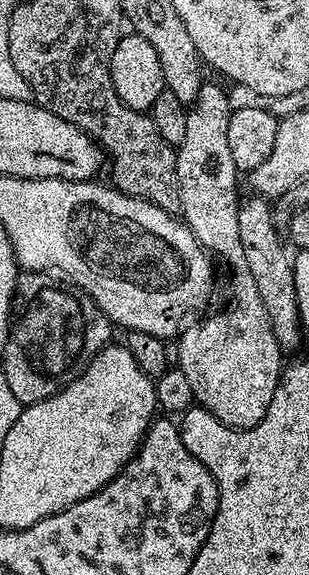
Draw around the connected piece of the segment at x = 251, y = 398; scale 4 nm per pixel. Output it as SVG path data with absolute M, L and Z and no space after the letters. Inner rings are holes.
M205 82L205 84L203 84L201 88L198 90L198 98L188 108L188 117L186 118L186 138L176 148L176 173L178 174L178 190L180 191L179 211L182 213L182 219L184 223L187 224L189 230L191 230L191 232L193 232L196 235L200 245L208 249L209 253L211 253L213 257L219 258L219 256L221 256L221 258L224 259L225 262L228 263L230 267L232 267L232 297L229 298L228 305L226 305L225 308L221 310L221 312L216 312L213 314L213 316L208 316L205 318L205 320L198 321L197 324L189 323L187 327L185 327L183 331L179 333L178 341L180 340L180 345L177 346L176 352L174 348L174 356L175 359L176 356L178 359L180 359L177 360L178 366L182 370L182 374L186 374L186 378L188 379L188 381L190 381L190 390L192 391L193 401L195 401L195 403L199 405L199 407L206 409L206 411L209 412L210 414L214 414L214 418L218 418L220 421L222 421L222 423L224 423L227 426L227 428L242 429L242 428L253 428L254 426L258 426L258 422L262 422L262 418L266 418L266 414L270 410L270 402L274 398L274 390L276 389L276 387L278 386L278 382L280 381L280 374L282 371L282 363L280 364L280 359L282 359L282 353L280 351L280 343L278 342L278 338L274 338L274 330L270 326L270 318L266 314L266 306L262 306L262 298L258 298L258 286L254 286L254 278L252 277L252 275L250 274L250 270L246 266L246 258L242 254L242 242L238 238L238 199L236 200L236 179L238 179L238 173L236 167L234 166L234 158L230 154L230 138L226 138L226 130L230 130L230 118L232 117L233 111L234 111L234 104L231 104L231 102L228 101L228 96L226 93L224 93L223 88L218 84L212 84L212 82Z

